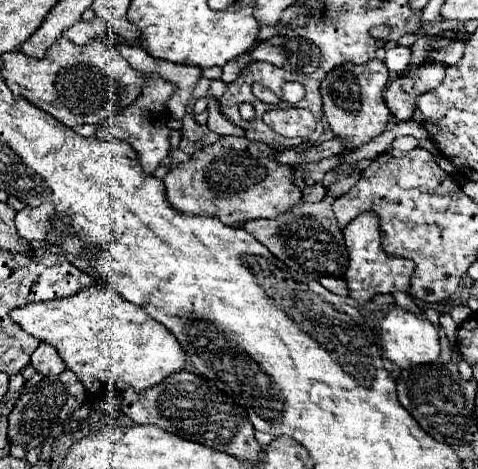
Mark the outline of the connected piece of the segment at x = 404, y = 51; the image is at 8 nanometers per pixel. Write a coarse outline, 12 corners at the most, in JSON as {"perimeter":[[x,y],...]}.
{"perimeter":[[394,46],[386,50],[388,70],[402,72],[410,62],[410,48]]}

